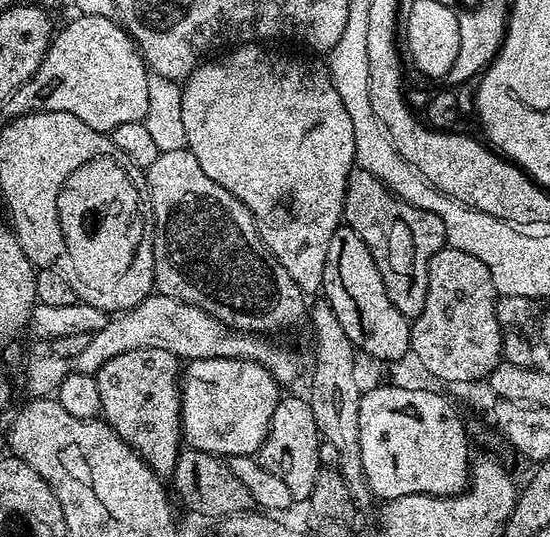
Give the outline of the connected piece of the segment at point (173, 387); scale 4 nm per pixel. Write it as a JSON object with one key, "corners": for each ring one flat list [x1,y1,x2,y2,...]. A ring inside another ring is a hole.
{"corners":[[137,349,136,351,124,351,124,355,116,355,114,359,108,359,108,363,104,363,104,367,100,367,96,374,98,378,98,386,100,387,100,414,101,420,112,427,112,431,116,431,116,435,120,435,120,439,124,439,124,443,128,443,128,447,132,447,140,455,140,459,144,459,144,463,148,463,148,467,152,467,152,471,158,477,163,479,169,478,173,474,176,467,176,459,184,445,182,436,182,391,180,388,180,361,179,358,173,357,168,351,163,349]]}

